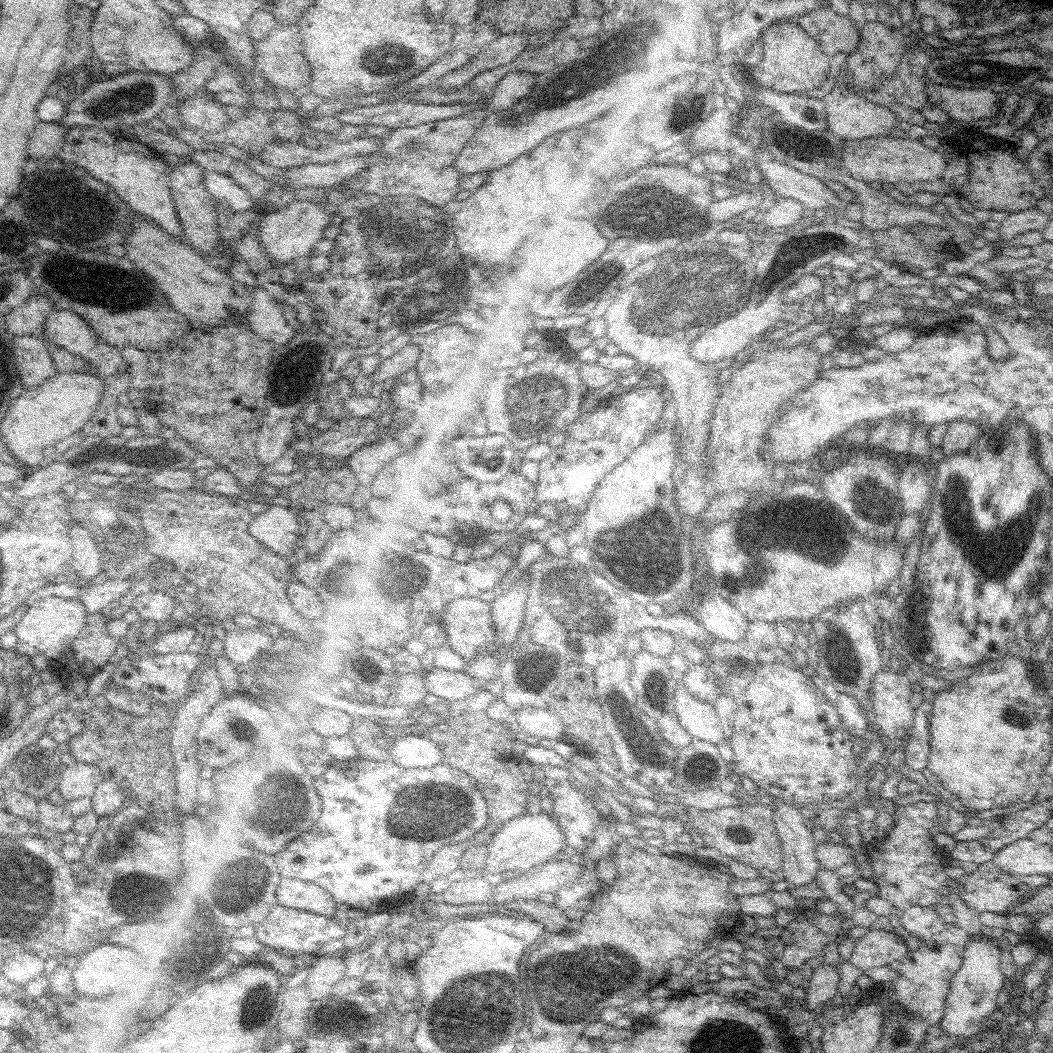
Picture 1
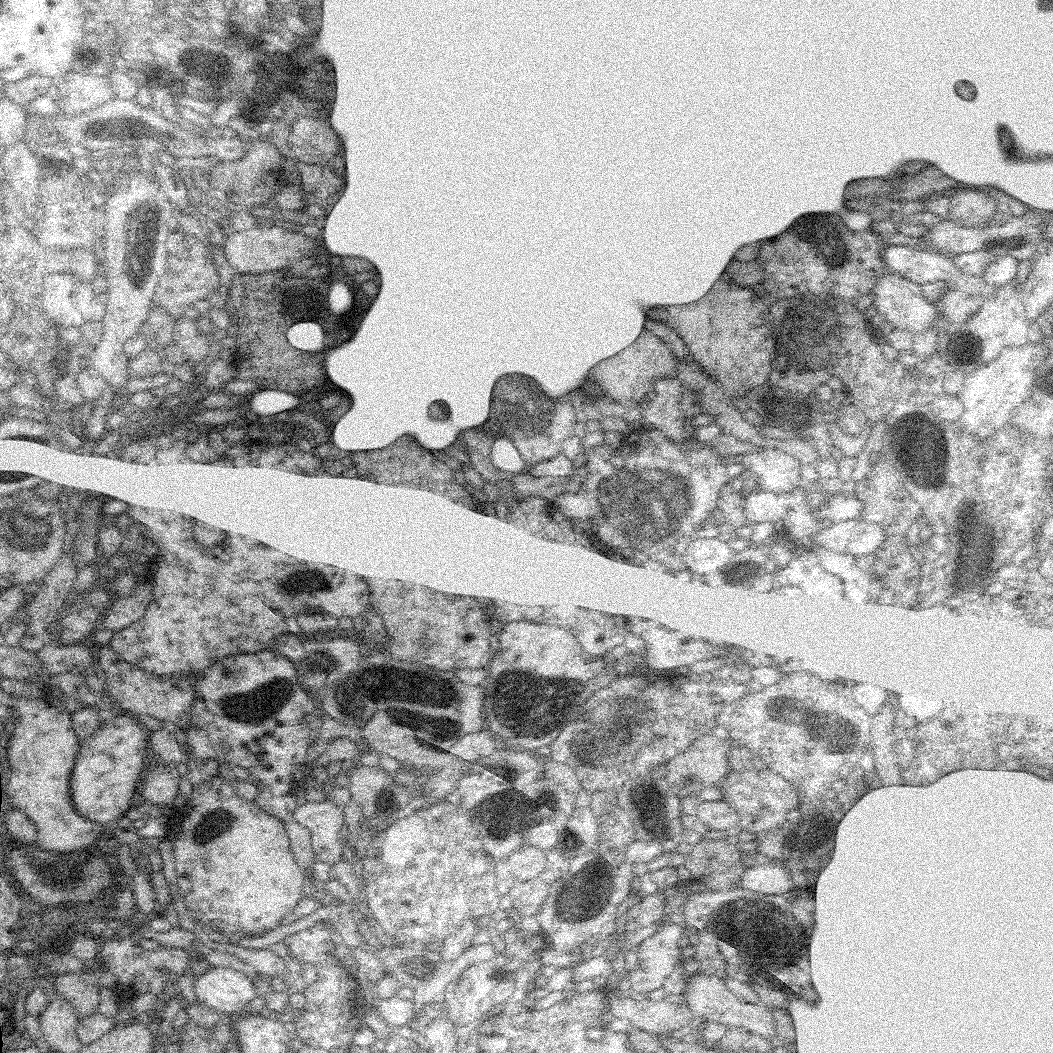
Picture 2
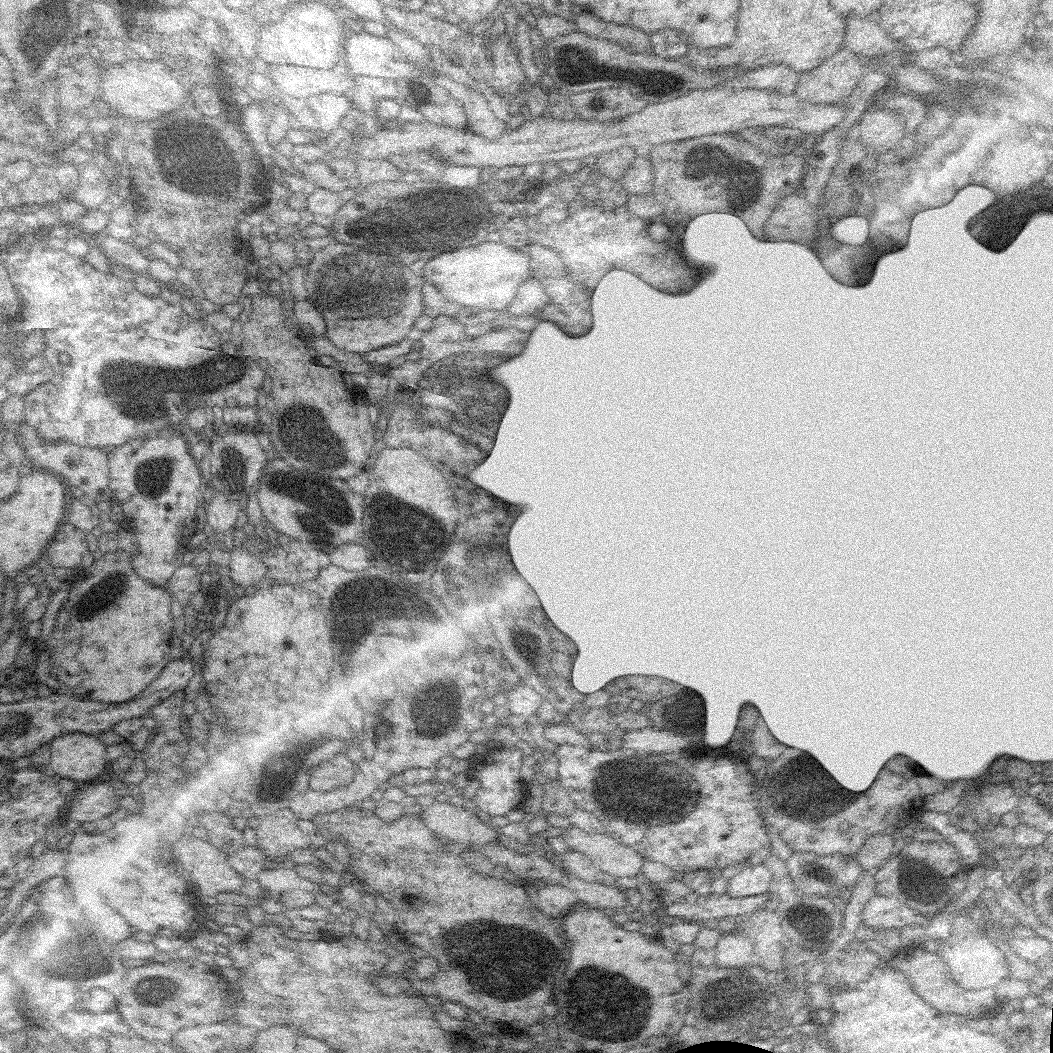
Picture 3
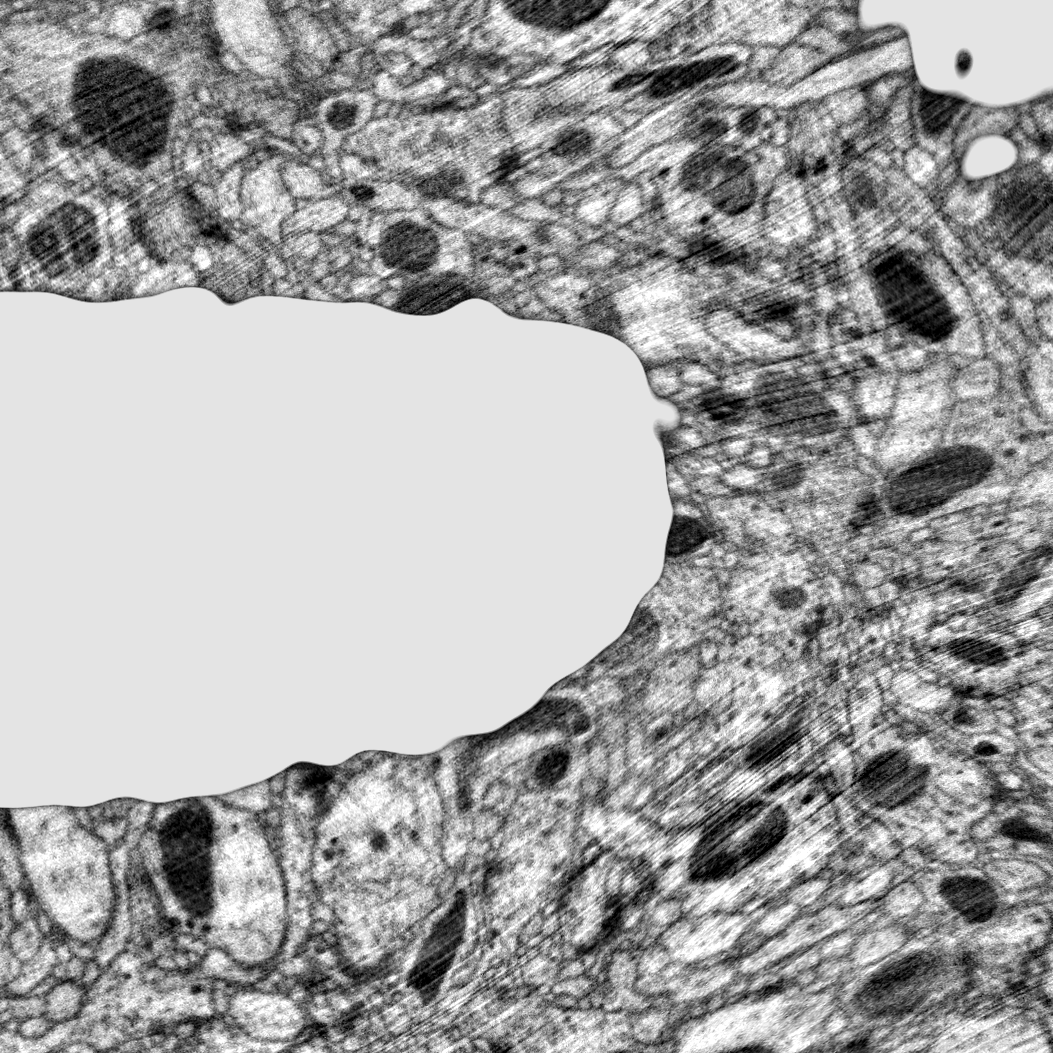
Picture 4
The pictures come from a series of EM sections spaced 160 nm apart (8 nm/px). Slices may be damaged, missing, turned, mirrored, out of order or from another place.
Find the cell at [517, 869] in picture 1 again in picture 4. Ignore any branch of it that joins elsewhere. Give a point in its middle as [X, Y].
[703, 939]

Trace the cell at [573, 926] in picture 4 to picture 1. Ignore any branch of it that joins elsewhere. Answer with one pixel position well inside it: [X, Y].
[576, 817]

